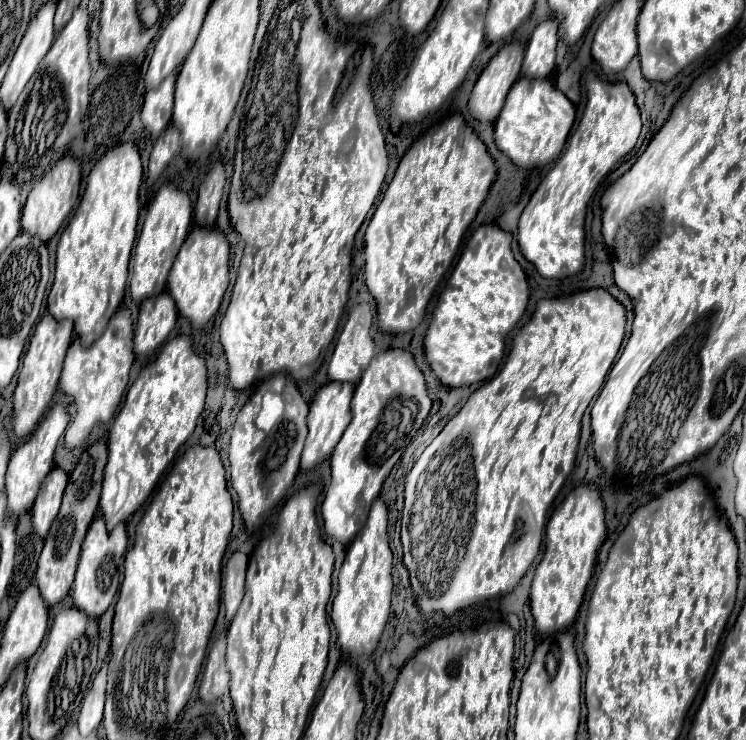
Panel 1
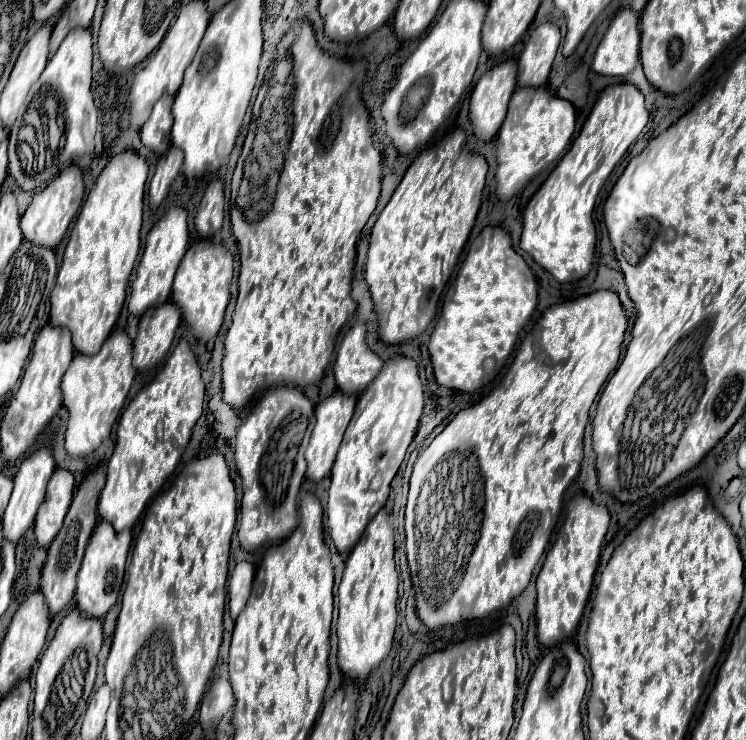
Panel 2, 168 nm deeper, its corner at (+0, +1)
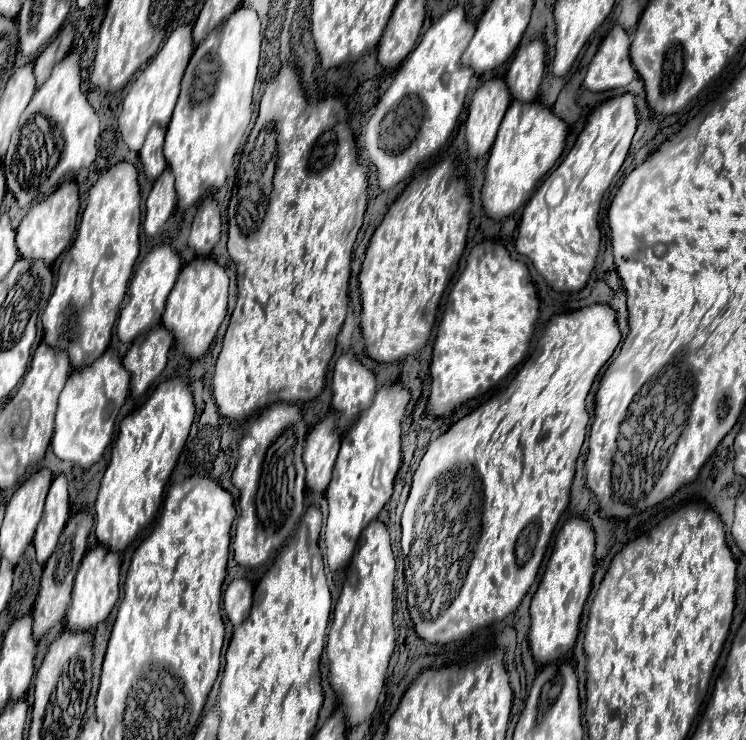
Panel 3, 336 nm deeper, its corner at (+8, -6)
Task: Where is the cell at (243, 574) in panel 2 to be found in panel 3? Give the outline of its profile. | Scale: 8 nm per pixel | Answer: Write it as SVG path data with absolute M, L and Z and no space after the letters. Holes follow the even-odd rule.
M243 578L233 580L223 594L223 606L233 626L239 626L249 616L251 604L253 604L253 586Z

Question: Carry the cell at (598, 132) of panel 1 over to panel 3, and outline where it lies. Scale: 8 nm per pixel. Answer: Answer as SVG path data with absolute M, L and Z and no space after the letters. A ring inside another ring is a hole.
M621 94L599 104L591 112L571 152L545 178L545 182L537 188L533 198L523 208L521 222L517 228L515 250L521 256L527 256L533 262L535 270L557 292L583 290L595 268L595 260L601 246L601 230L599 230L601 200L605 190L611 186L615 174L625 162L633 134L637 130L637 122L639 118L633 94ZM555 176L565 178L567 194L559 206L549 208L545 202L545 192Z

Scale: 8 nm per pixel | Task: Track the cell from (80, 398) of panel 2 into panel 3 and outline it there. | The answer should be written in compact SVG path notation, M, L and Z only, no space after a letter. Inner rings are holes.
M107 350L95 364L73 370L61 396L55 420L51 448L59 460L73 462L81 468L91 468L113 440L115 418L129 394L129 372L123 368L119 354Z

